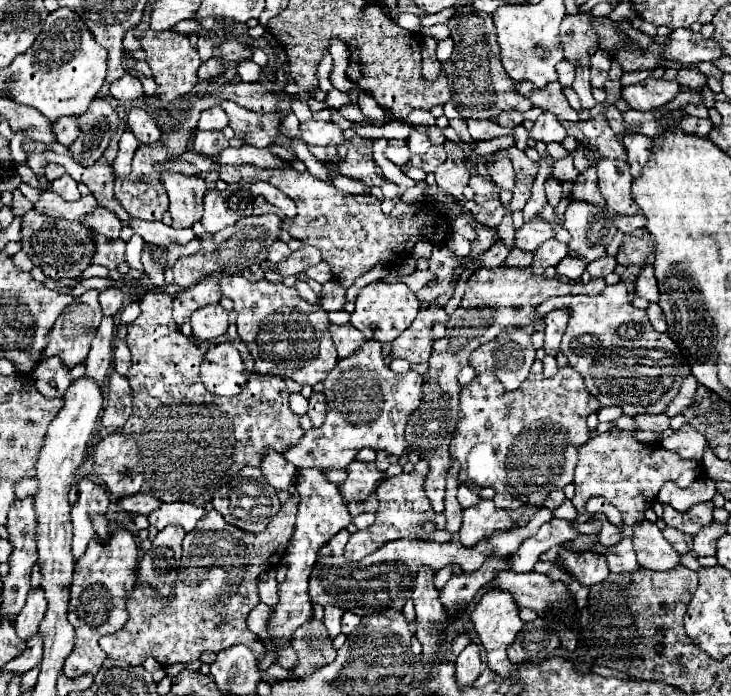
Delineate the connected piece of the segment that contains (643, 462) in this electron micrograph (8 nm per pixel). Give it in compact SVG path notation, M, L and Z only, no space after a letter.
M620 432L618 436L612 434L600 434L590 438L590 442L582 444L578 448L578 466L576 466L576 496L572 498L572 504L582 510L586 500L590 496L604 496L612 506L616 506L628 526L634 522L640 522L644 518L644 512L652 506L658 490L664 482L672 480L680 488L686 488L692 480L698 478L694 472L700 468L694 460L684 460L678 454L662 448L660 444L642 444L632 438L632 432Z

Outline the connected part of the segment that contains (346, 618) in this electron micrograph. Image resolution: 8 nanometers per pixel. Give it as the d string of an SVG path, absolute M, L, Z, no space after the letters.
M344 612L344 616L342 616L342 632L344 634L350 634L358 624L360 624L360 616L356 616L354 612Z

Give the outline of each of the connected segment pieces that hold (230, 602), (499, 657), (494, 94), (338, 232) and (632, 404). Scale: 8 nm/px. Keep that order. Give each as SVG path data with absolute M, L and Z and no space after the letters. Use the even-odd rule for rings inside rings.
M212 510L208 514L204 514L198 522L198 526L186 534L184 538L184 556L180 562L180 572L174 584L174 596L170 598L170 602L162 602L162 598L158 598L158 594L152 588L144 588L142 584L136 584L132 594L128 596L128 622L124 624L124 628L120 628L114 634L102 636L100 638L100 648L108 654L108 658L120 658L126 660L132 666L142 664L148 656L156 658L162 666L172 666L172 664L190 664L194 660L200 658L202 652L210 650L210 652L220 652L226 650L234 644L246 644L250 646L250 650L254 650L256 660L262 658L262 640L256 638L256 634L252 634L246 626L246 616L248 612L260 602L258 596L258 576L270 568L274 568L284 550L286 544L290 542L290 534L295 530L296 510L294 514L290 512L279 512L272 518L272 522L268 524L268 528L260 534L250 534L250 532L242 532L236 526L224 522L224 518Z
M488 588L482 598L478 600L478 604L474 606L474 610L470 612L470 620L474 624L474 630L478 632L478 638L480 638L480 644L484 646L486 650L486 660L488 660L488 668L494 670L496 674L500 674L502 678L508 678L510 676L510 670L512 670L512 664L506 656L506 648L508 644L514 642L516 634L522 630L524 622L522 618L518 618L518 604L514 602L512 594L510 592L504 592L504 590L498 590L498 588Z
M470 8L470 12L468 10L456 12L446 24L452 32L454 52L450 60L444 64L444 70L448 76L448 86L452 90L450 102L460 110L462 118L464 120L468 118L492 120L498 112L510 110L514 102L518 104L522 98L516 94L512 78L506 74L502 66L492 16Z
M226 164L220 168L220 178L228 184L234 182L270 182L272 186L280 188L284 194L288 194L296 206L298 216L288 218L280 210L272 210L276 216L284 220L282 228L288 230L292 238L304 240L306 244L312 244L322 250L322 260L332 266L332 274L336 282L344 288L350 288L352 282L368 272L378 262L396 264L412 254L412 248L418 240L430 240L432 244L442 244L446 240L444 222L446 216L420 208L420 206L408 206L404 202L398 202L392 214L384 214L380 210L380 200L374 196L344 196L338 192L332 184L318 182L310 172L296 172L294 168L258 168L254 164ZM422 226L430 226L428 232L422 232Z
M618 282L614 286L606 286L602 294L594 296L556 296L548 298L542 306L538 306L532 320L544 317L548 311L566 308L570 312L570 320L562 338L560 350L566 354L570 366L578 370L584 376L586 390L598 398L602 406L620 406L624 414L638 416L638 414L656 414L664 412L666 406L678 396L682 378L690 374L690 364L678 350L678 346L672 342L672 338L664 332L656 332L650 326L650 320L646 318L646 312L640 308L634 308L628 302L628 288L624 282Z

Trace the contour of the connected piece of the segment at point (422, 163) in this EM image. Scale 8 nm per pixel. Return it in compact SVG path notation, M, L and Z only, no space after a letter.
M442 144L432 145L426 154L412 154L409 163L402 167L402 172L407 172L411 167L420 167L425 172L434 172L446 160L446 150Z

